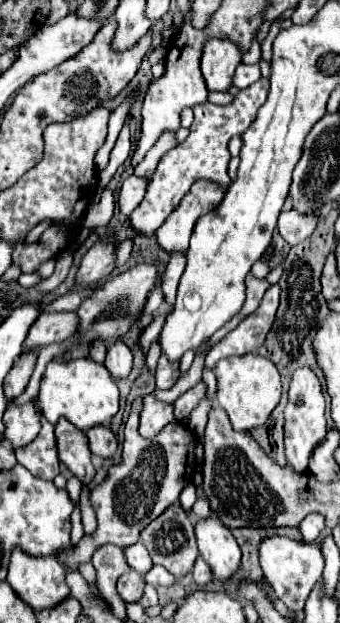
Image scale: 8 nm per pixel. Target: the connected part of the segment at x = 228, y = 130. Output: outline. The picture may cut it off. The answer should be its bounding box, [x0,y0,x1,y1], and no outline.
[130,77,270,237]

